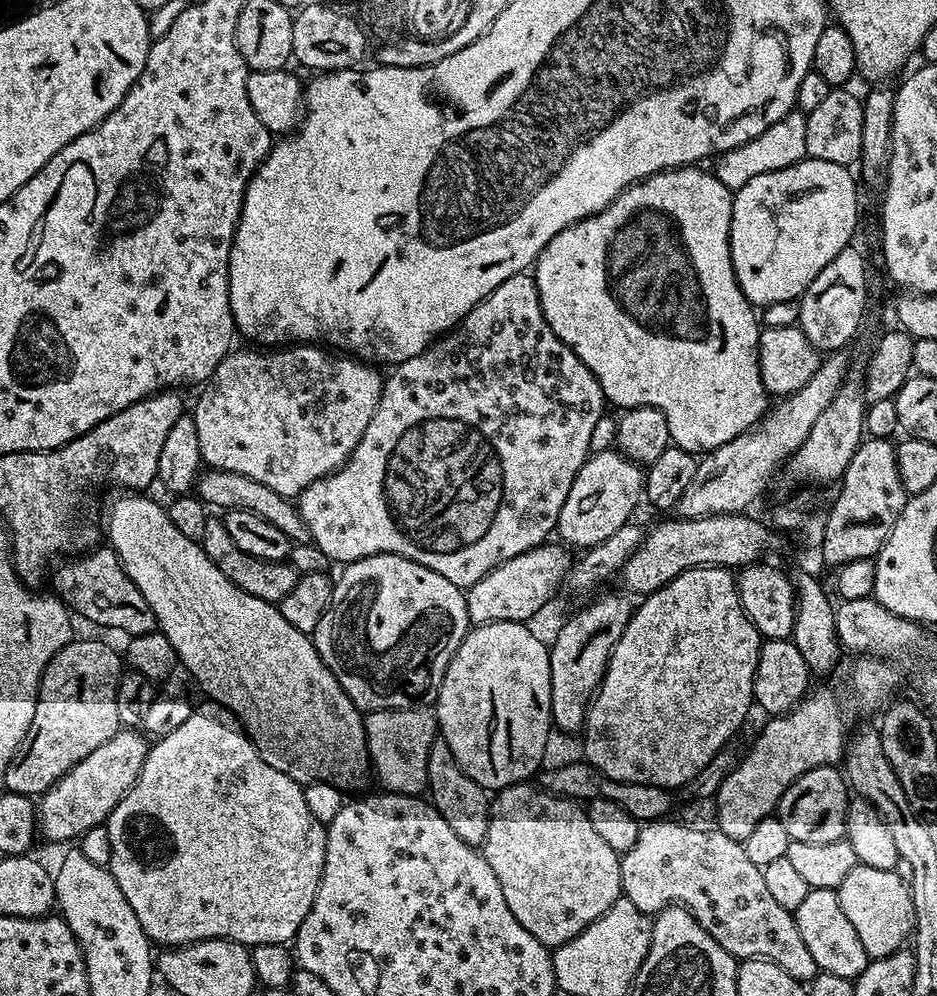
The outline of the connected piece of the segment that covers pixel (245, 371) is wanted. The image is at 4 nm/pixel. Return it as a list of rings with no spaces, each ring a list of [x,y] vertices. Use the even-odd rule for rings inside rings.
[[[300,342],[295,346],[276,346],[271,350],[261,350],[256,346],[244,347],[248,348],[242,349],[241,352],[233,350],[229,352],[226,358],[222,358],[222,362],[216,368],[216,375],[203,389],[205,392],[201,394],[196,409],[191,413],[194,418],[194,426],[198,426],[198,446],[200,447],[201,461],[209,469],[217,468],[223,472],[242,474],[246,478],[254,478],[254,482],[262,482],[262,486],[270,486],[270,490],[274,490],[278,494],[289,498],[299,497],[300,493],[306,490],[306,486],[324,479],[331,472],[338,471],[348,461],[354,446],[358,446],[362,434],[366,434],[366,426],[370,426],[370,418],[374,418],[374,410],[378,406],[380,395],[384,390],[385,377],[379,376],[375,372],[377,369],[371,363],[353,358],[348,354],[337,354],[327,347],[324,347],[325,349],[316,348],[320,346],[313,346],[308,342]]]

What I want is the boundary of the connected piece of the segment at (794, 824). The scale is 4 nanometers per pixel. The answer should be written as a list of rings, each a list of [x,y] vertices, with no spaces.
[[[827,764],[806,770],[782,794],[778,815],[786,834],[798,842],[834,842],[845,839],[844,827],[848,821],[850,785],[839,767]]]

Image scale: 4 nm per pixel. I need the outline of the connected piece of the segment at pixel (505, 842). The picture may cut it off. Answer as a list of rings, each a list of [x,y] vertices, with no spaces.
[[[521,782],[499,789],[491,797],[482,851],[502,886],[510,914],[538,942],[555,950],[614,906],[622,894],[621,853],[610,850],[577,801],[540,788]]]

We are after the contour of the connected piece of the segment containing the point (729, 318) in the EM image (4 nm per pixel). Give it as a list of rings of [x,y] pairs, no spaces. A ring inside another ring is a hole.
[[[703,167],[668,168],[644,180],[631,184],[624,192],[610,201],[601,211],[587,216],[576,224],[562,230],[540,251],[534,265],[534,275],[538,286],[538,298],[542,302],[542,314],[558,334],[558,338],[598,378],[604,391],[604,399],[609,405],[617,404],[620,410],[630,408],[656,408],[666,418],[672,435],[671,443],[677,448],[693,454],[707,454],[718,446],[738,438],[738,434],[748,431],[767,413],[770,407],[768,391],[764,389],[760,373],[761,321],[757,309],[742,294],[734,266],[730,258],[730,222],[732,221],[732,198],[734,192],[724,185],[711,171],[703,172]]]

